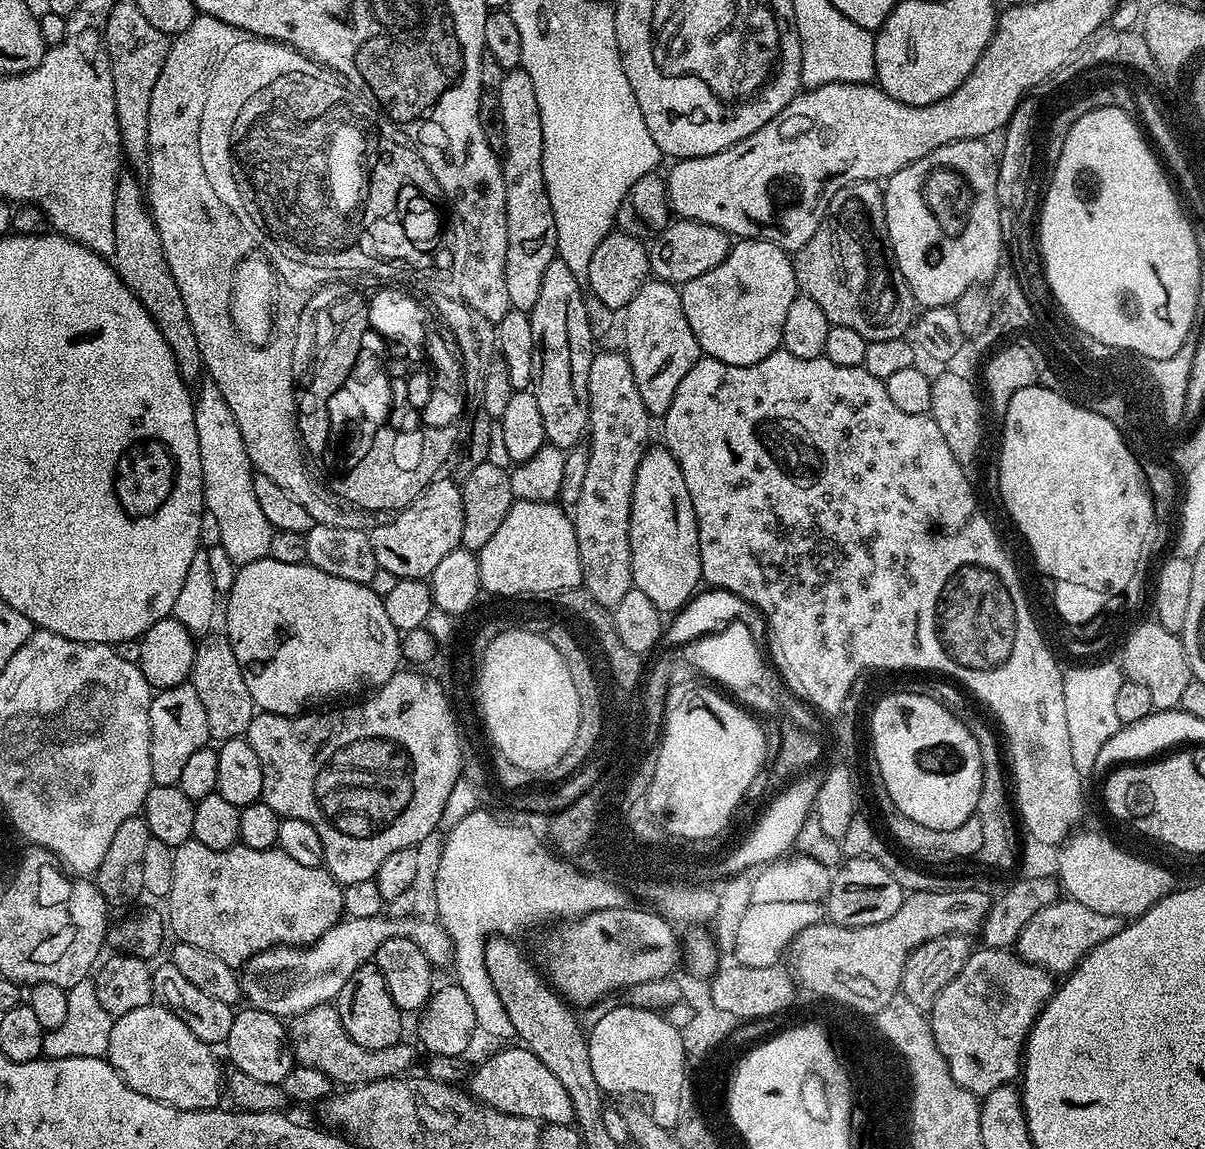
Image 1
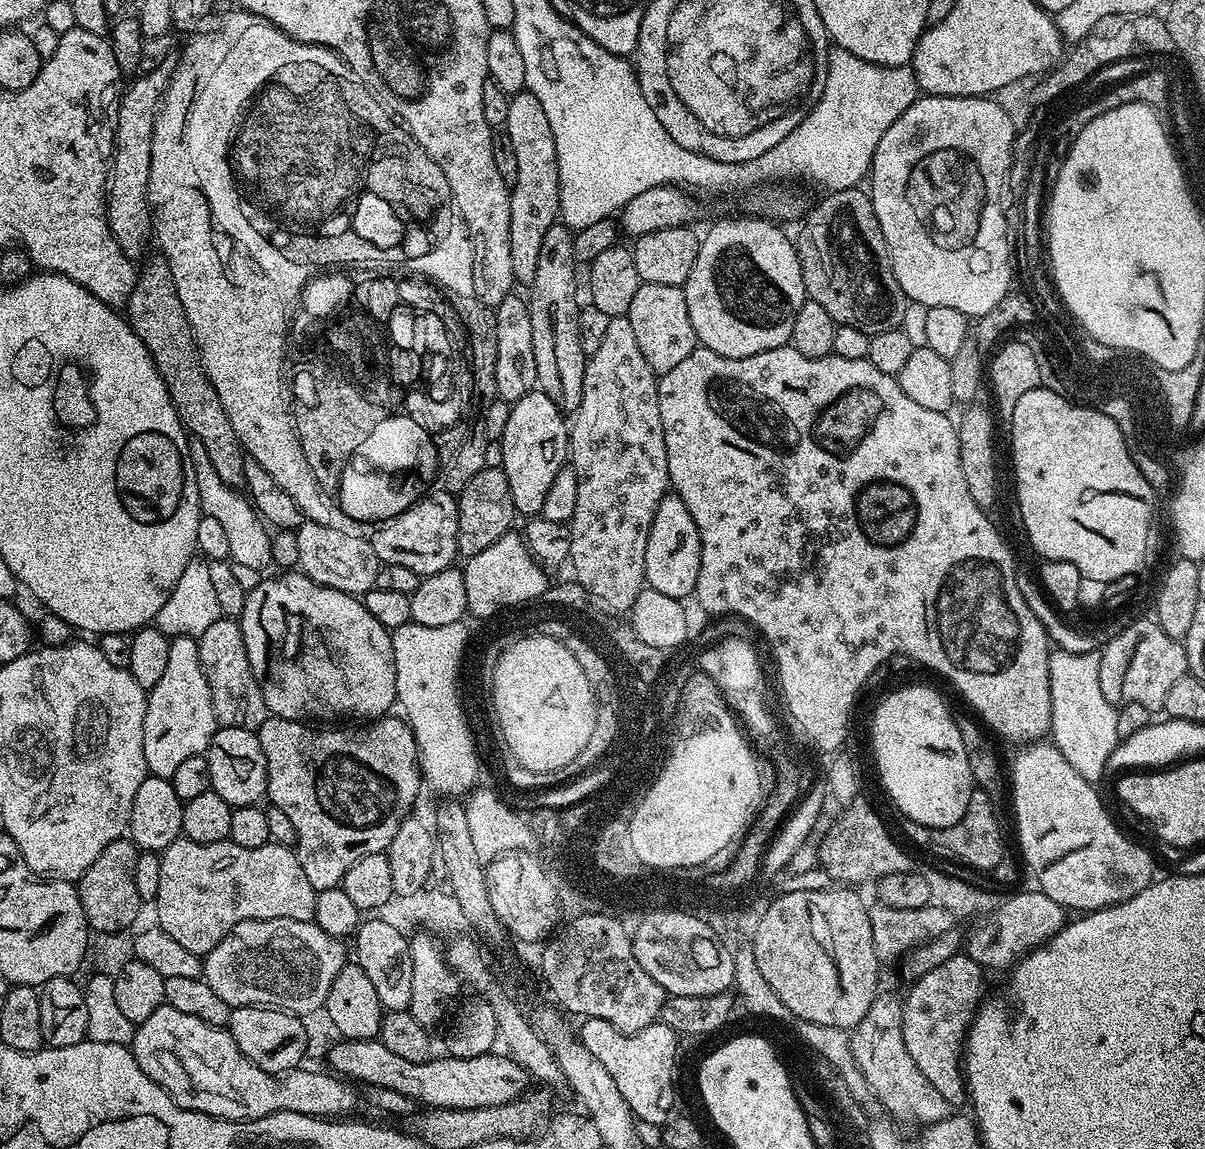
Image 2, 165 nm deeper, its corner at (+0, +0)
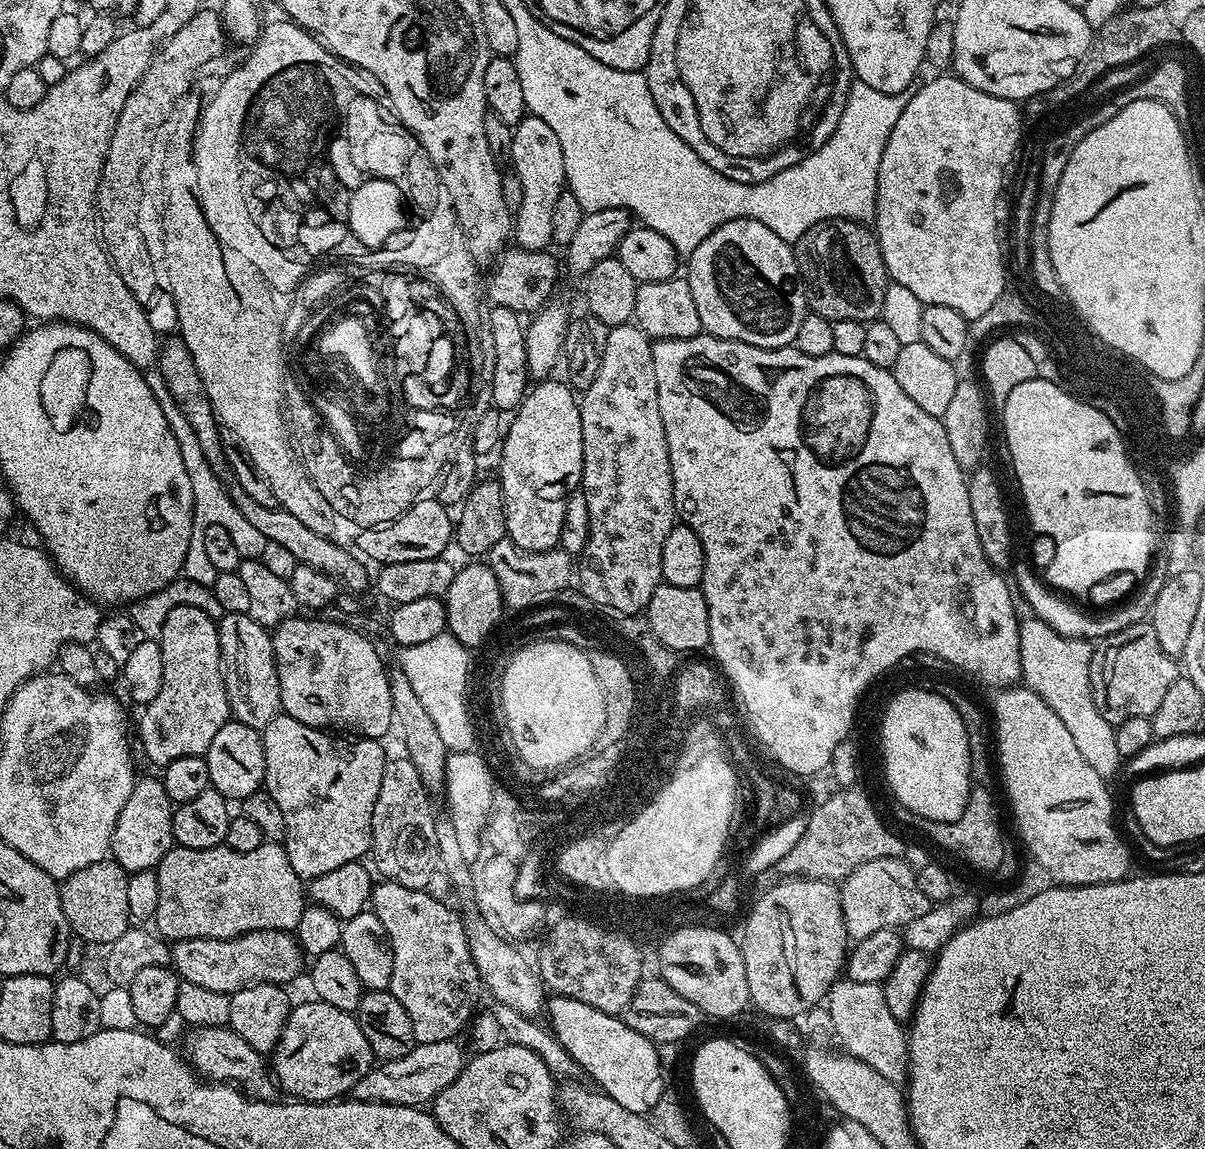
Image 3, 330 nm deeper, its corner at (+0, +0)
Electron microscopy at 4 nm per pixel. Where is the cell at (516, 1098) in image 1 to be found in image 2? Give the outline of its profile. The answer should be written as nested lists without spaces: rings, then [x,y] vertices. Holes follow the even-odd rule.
[[[379,1038],[374,1040],[345,1040],[333,1043],[326,1053],[327,1067],[333,1073],[341,1077],[349,1078],[351,1081],[362,1080],[366,1086],[373,1088],[385,1088],[386,1090],[398,1090],[398,1094],[406,1094],[406,1098],[415,1100],[417,1105],[434,1108],[485,1108],[486,1106],[499,1106],[511,1100],[517,1100],[529,1091],[530,1075],[519,1065],[518,1062],[506,1056],[479,1056],[478,1058],[454,1058],[444,1054],[442,1058],[433,1058],[426,1062],[409,1062],[406,1058],[401,1058],[399,1054],[394,1054],[386,1050],[386,1046]]]

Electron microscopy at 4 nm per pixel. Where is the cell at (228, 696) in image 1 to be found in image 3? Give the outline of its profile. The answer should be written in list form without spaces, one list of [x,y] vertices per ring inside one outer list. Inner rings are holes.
[[[225,612],[218,621],[218,642],[220,669],[224,675],[231,719],[251,728],[263,730],[282,712],[272,632],[254,622],[247,613]]]

